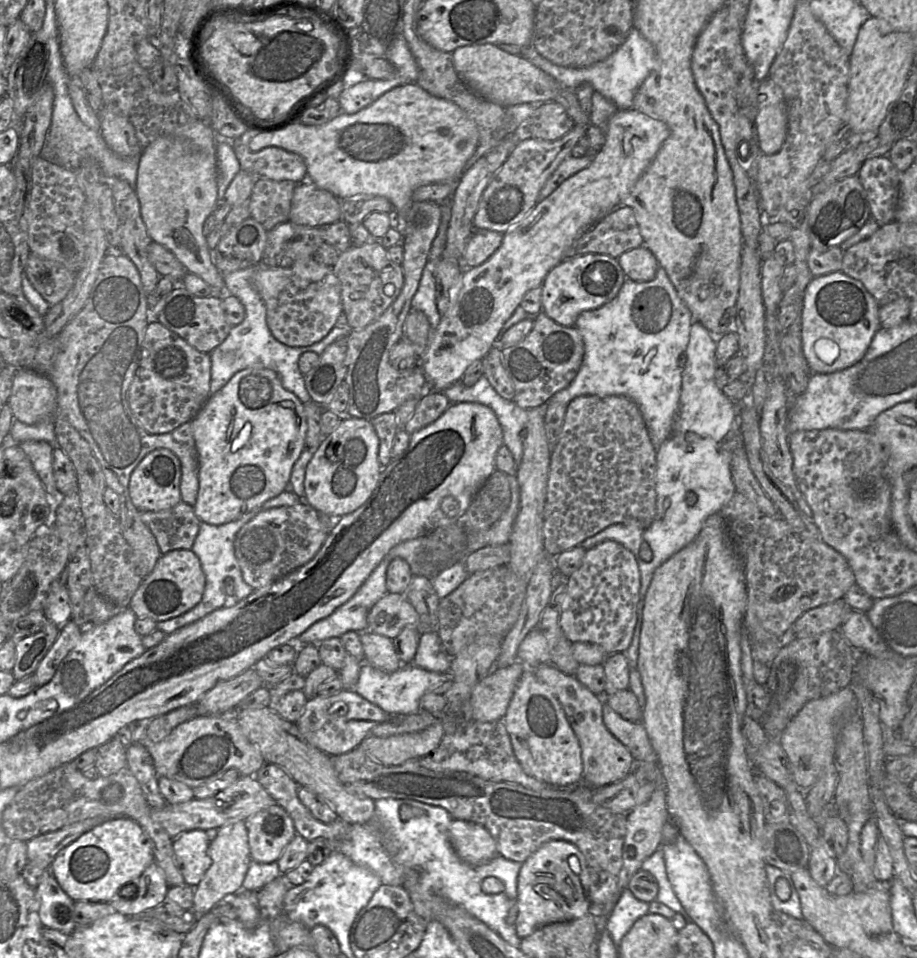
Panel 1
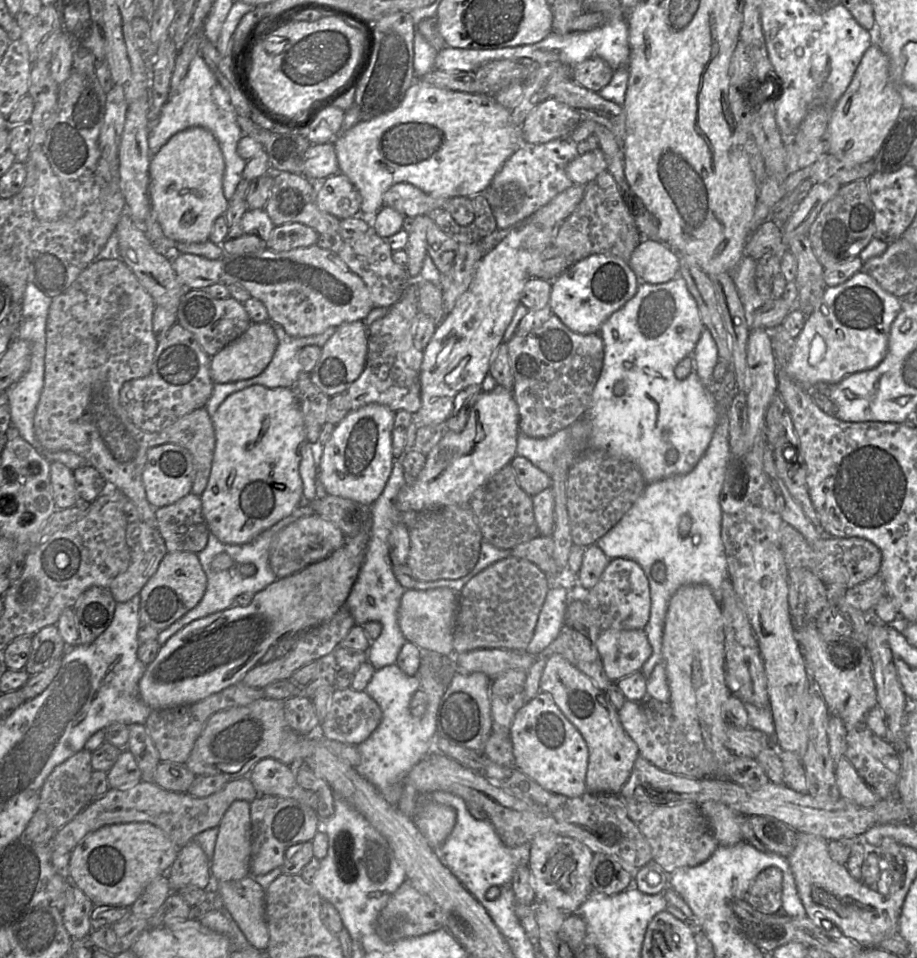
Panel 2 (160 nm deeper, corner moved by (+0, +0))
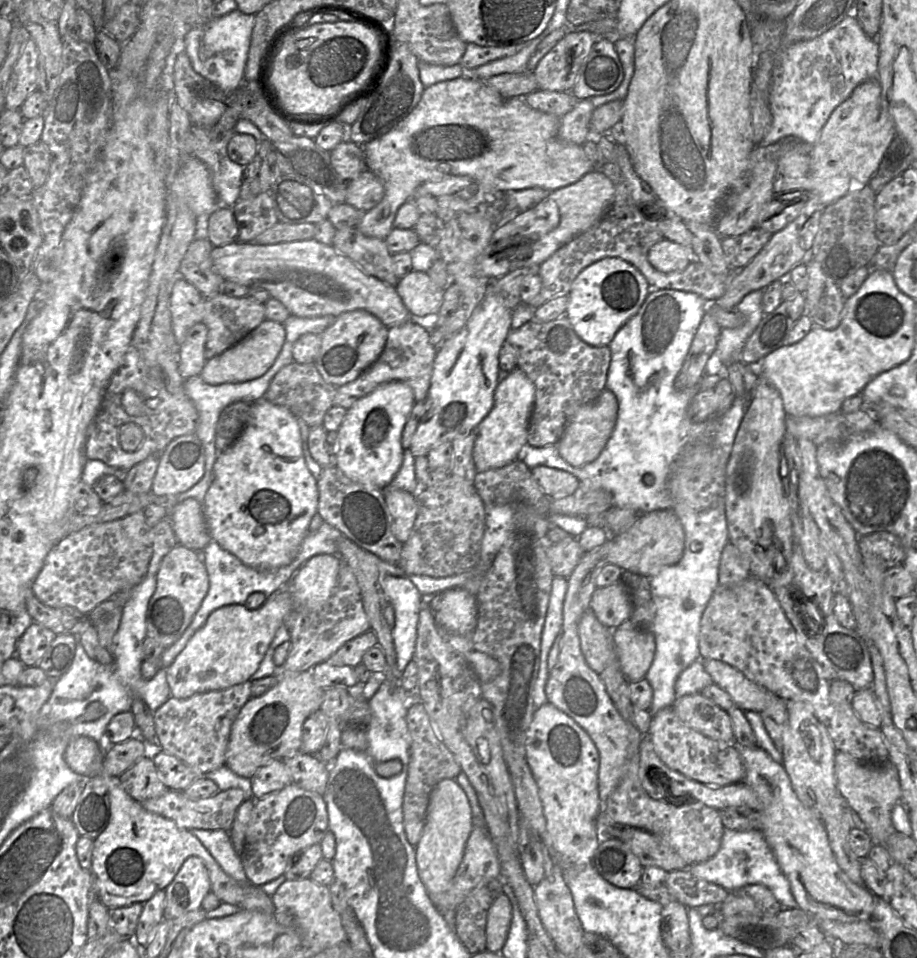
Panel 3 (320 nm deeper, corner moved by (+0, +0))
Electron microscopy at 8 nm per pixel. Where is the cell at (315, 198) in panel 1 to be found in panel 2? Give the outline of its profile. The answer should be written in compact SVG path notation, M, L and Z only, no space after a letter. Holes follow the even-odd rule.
M337 173L318 185L316 204L318 208L338 219L360 216L362 198L347 176Z

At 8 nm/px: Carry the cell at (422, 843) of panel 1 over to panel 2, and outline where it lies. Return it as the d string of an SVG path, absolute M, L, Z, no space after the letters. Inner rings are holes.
M436 791L430 795L420 795L418 800L422 803L433 801L455 809L456 823L454 828L443 844L435 850L437 850L437 855L442 863L469 893L477 894L476 897L479 897L480 900L491 901L486 898L486 892L490 887L511 887L517 868L527 865L529 862L531 843L517 847L506 846L492 824L474 818L465 801L454 794Z

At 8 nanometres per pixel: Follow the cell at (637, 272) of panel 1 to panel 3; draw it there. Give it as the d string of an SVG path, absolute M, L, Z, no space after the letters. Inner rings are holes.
M663 239L649 249L648 260L656 270L670 273L684 270L695 259L691 247Z

